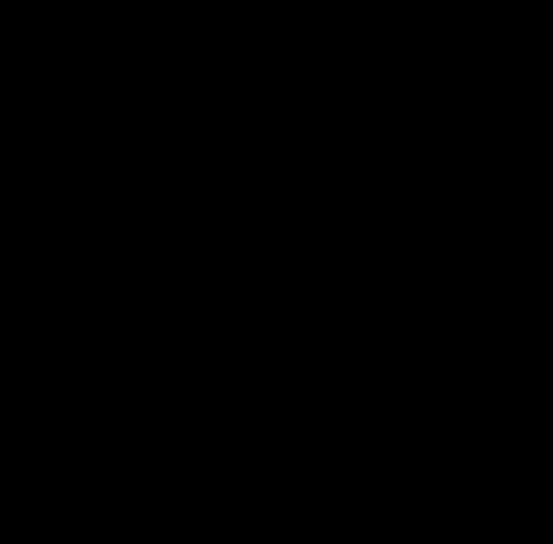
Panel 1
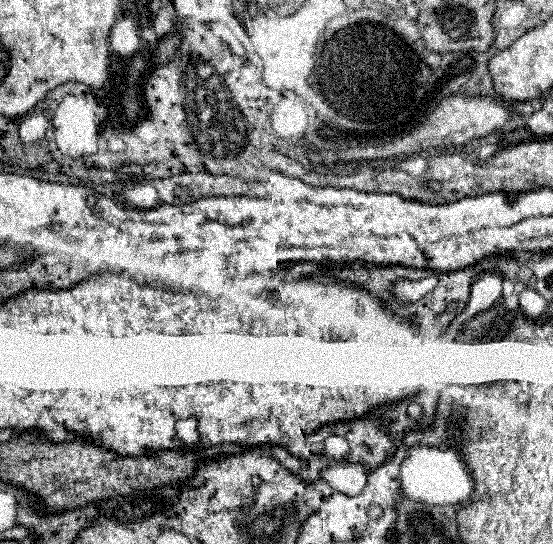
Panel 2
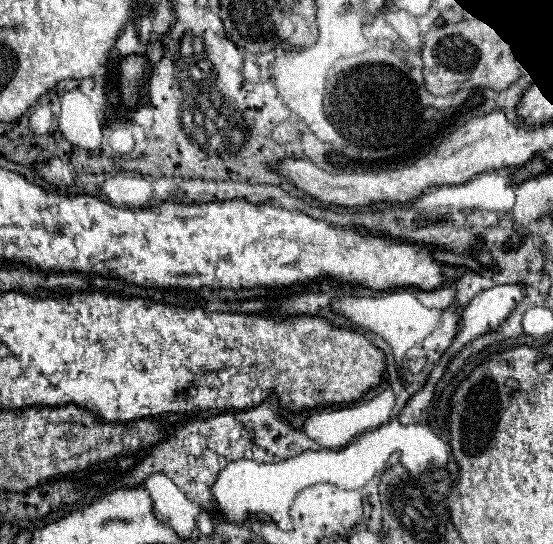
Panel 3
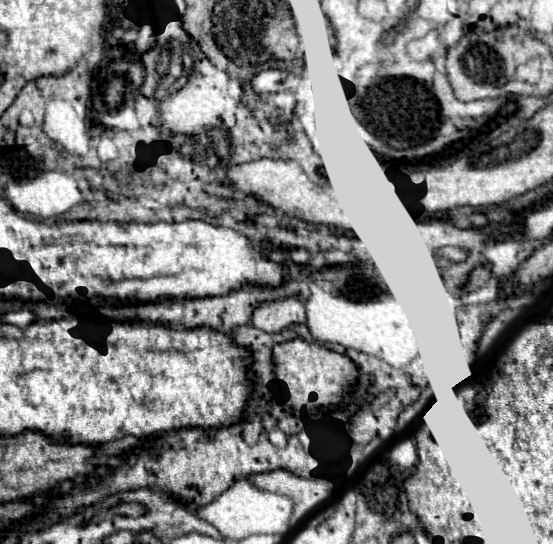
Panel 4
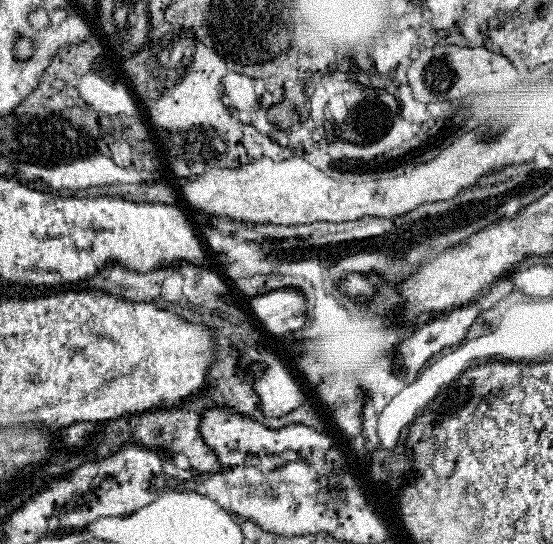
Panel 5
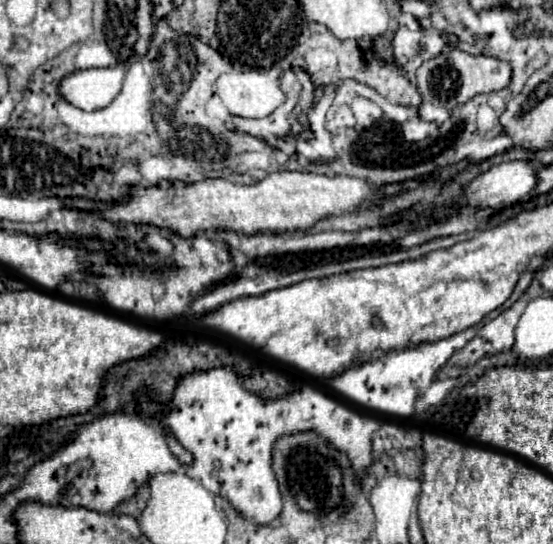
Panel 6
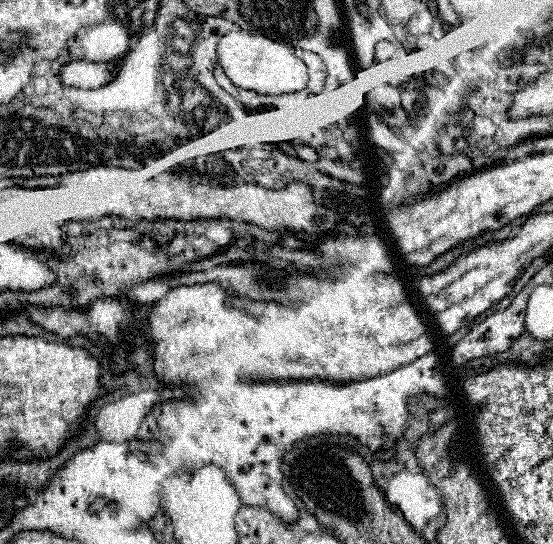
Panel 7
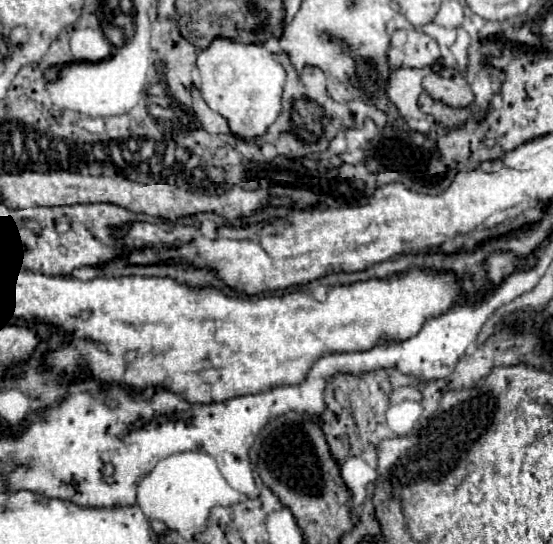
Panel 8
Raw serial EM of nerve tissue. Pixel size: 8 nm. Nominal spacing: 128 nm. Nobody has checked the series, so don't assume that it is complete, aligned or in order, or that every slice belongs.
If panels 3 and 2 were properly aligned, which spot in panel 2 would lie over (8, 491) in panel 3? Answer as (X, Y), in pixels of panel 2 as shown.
(15, 524)

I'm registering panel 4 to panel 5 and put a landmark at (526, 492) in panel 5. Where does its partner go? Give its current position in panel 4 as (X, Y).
(549, 455)

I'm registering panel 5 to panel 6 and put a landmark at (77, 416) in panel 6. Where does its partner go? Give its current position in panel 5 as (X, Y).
(80, 424)

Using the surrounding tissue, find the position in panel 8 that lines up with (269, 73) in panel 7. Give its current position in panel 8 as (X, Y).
(249, 90)

